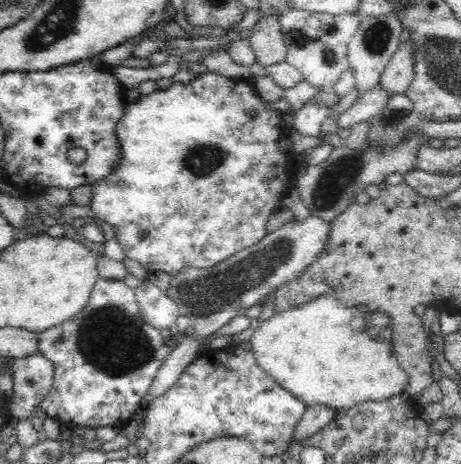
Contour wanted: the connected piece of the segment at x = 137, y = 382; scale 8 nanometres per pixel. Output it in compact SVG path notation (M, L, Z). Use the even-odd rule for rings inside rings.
M99 278L88 305L70 320L38 333L38 351L50 360L54 378L40 408L57 423L123 429L137 414L172 347L162 331L142 319L135 290L123 280Z

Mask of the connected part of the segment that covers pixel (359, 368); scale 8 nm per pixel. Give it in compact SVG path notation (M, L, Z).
M323 295L299 308L274 314L269 320L259 323L249 341L252 343L251 352L257 365L306 407L326 405L338 412L364 402L383 402L403 394L408 386L408 377L400 367L393 345L367 334L368 317L369 312L364 308L347 307L333 297Z

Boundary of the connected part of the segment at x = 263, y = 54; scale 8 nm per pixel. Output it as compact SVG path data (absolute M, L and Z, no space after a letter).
M260 4L262 20L252 29L248 42L251 43L255 60L265 68L285 62L287 48L280 30L279 18L282 10Z

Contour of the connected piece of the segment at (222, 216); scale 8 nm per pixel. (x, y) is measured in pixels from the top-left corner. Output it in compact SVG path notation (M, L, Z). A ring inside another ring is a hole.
M216 73L203 74L188 84L174 82L166 89L156 89L148 95L140 94L134 102L125 101L124 114L117 122L115 131L120 145L120 158L114 170L102 182L90 184L92 198L89 206L96 217L114 226L114 238L120 243L125 256L136 260L149 272L161 270L169 275L178 276L186 268L212 268L242 248L256 244L267 234L268 216L280 207L280 200L292 189L291 183L301 171L296 165L294 154L278 149L277 143L286 133L282 114L270 109L263 100L260 100L247 81L226 78ZM251 109L255 111L256 116L251 117L248 114Z

